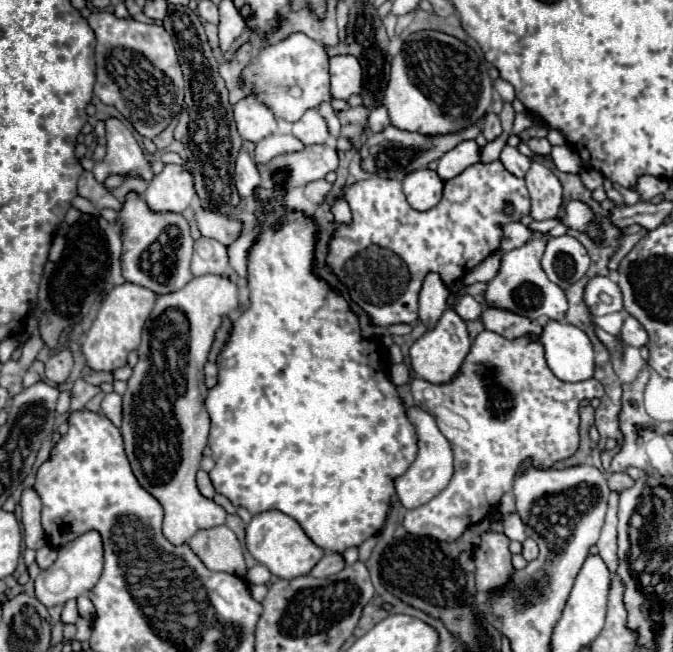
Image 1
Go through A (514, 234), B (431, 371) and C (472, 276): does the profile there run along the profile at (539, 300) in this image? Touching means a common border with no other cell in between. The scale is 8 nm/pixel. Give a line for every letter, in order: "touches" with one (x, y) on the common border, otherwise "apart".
A: touches (517, 247)
B: apart
C: touches (498, 268)

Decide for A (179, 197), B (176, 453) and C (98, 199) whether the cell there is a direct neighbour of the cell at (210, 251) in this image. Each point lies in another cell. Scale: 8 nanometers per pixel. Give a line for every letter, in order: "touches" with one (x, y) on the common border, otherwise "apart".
A: apart
B: touches (212, 274)
C: apart

